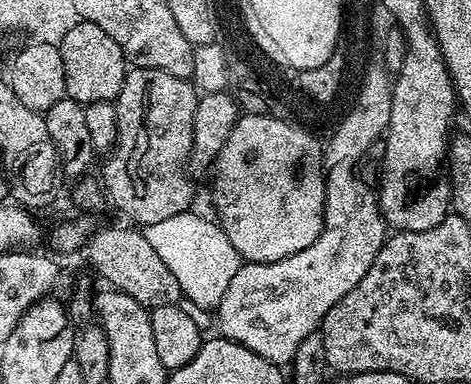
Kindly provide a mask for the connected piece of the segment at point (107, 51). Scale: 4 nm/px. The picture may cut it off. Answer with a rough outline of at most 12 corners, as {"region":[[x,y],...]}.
{"region":[[80,21],[58,44],[66,98],[117,100],[120,45]]}

